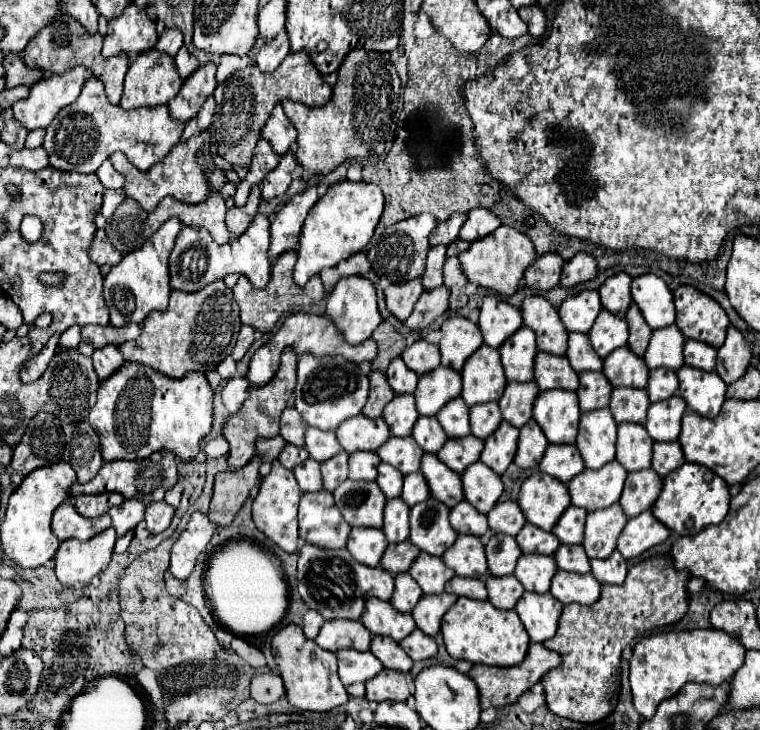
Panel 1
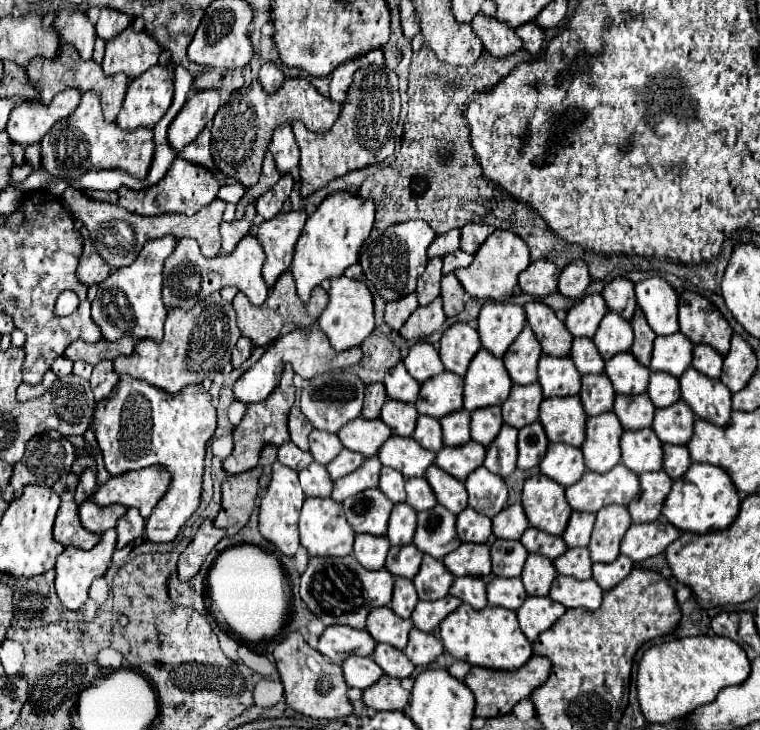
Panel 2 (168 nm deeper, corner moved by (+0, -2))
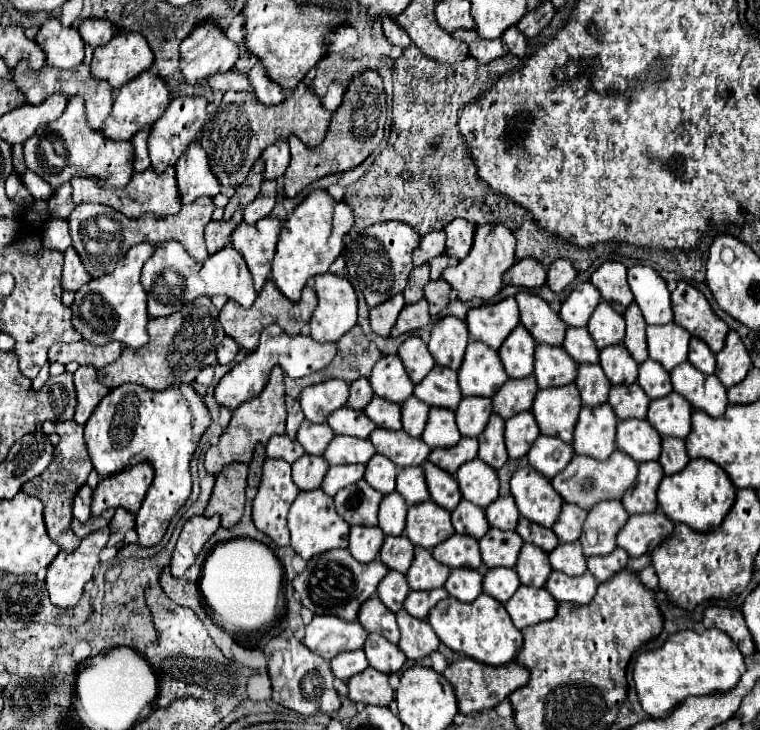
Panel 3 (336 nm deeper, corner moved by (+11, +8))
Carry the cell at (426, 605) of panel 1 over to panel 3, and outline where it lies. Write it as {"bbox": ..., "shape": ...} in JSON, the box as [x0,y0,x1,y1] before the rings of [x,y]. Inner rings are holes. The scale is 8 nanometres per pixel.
{"bbox":[404,589,448,619],"shape":[[[436,589],[436,591],[410,591],[408,599],[404,601],[404,609],[416,617],[416,619],[426,619],[430,609],[436,607],[442,599],[448,597],[448,591]]]}

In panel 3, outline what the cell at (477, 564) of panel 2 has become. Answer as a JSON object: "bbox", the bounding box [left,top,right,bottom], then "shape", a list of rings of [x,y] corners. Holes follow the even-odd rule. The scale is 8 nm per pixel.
{"bbox":[432,533,482,569],"shape":[[[458,533],[452,535],[450,539],[446,539],[444,543],[436,545],[432,549],[432,555],[450,569],[454,569],[454,567],[478,569],[478,565],[482,563],[478,541],[468,535],[458,535]]]}

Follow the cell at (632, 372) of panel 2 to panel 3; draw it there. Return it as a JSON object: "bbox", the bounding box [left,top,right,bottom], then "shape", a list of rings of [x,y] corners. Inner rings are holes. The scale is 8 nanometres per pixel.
{"bbox":[600,345,638,385],"shape":[[[610,345],[600,351],[600,365],[612,385],[632,385],[638,379],[638,363],[624,345]]]}

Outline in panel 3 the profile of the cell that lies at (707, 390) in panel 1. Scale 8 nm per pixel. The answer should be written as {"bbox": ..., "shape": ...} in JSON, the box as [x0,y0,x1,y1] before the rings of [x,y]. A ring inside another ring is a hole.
{"bbox":[670,361,726,417],"shape":[[[690,361],[680,363],[670,371],[672,387],[680,393],[694,409],[708,413],[710,417],[720,417],[726,411],[726,387],[716,379],[716,375],[704,375]]]}

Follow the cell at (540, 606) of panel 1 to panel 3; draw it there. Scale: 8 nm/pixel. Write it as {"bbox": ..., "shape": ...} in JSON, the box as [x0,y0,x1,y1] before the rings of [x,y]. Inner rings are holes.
{"bbox":[506,585,556,629],"shape":[[[520,585],[506,603],[506,611],[512,617],[516,629],[524,629],[528,625],[552,619],[556,615],[556,605],[556,599],[548,595],[546,589]]]}

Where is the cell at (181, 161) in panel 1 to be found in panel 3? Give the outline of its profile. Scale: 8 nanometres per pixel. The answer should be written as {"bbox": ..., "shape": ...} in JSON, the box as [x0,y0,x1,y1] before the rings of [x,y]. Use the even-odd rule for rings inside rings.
{"bbox":[70,165,182,217],"shape":[[[174,165],[166,167],[166,171],[156,173],[152,167],[146,169],[144,173],[134,173],[128,187],[124,189],[114,189],[114,187],[100,187],[100,183],[96,183],[96,179],[80,179],[80,175],[76,179],[70,179],[70,185],[74,189],[72,199],[74,203],[102,203],[102,205],[110,205],[116,211],[124,213],[126,217],[140,217],[144,213],[156,213],[156,215],[174,215],[182,209],[180,205],[180,191],[176,187],[176,175],[174,175]]]}

